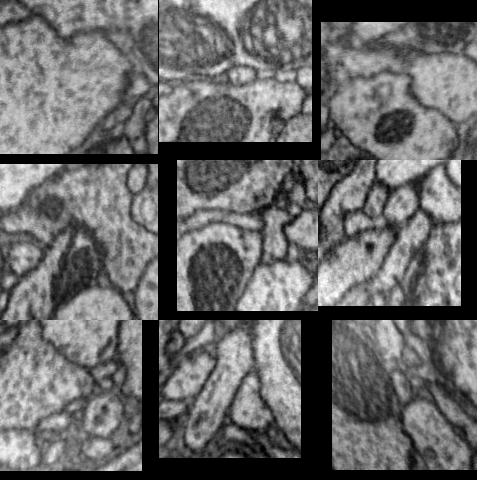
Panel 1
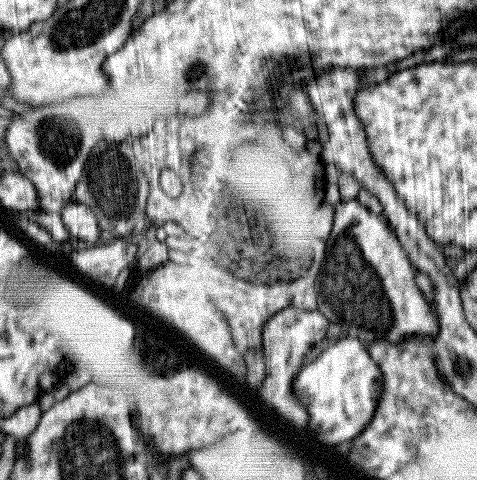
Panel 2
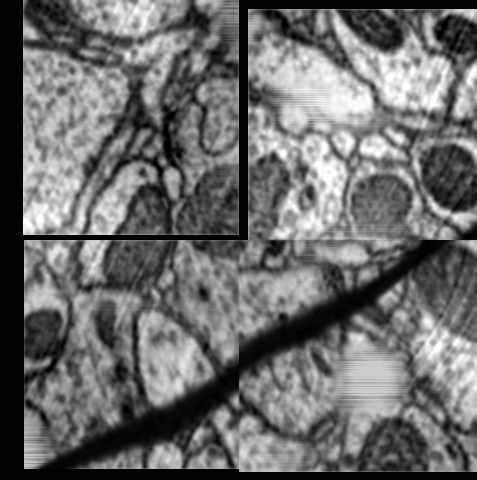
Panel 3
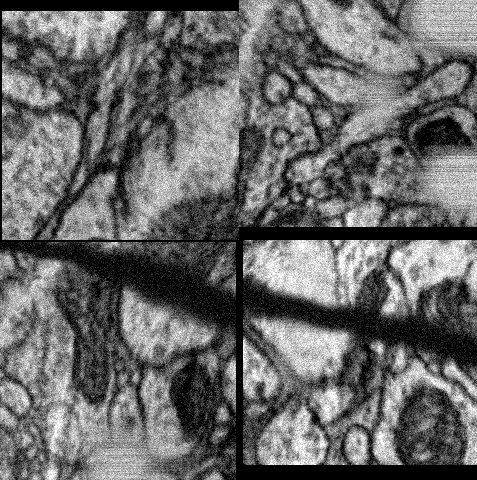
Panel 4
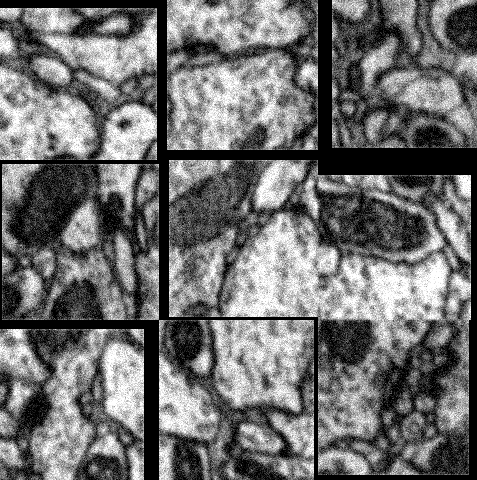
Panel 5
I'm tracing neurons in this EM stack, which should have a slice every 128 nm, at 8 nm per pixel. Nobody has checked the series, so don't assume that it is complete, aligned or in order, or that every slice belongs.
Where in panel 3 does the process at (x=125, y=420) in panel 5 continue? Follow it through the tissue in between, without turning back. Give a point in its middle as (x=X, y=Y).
(x=179, y=379)

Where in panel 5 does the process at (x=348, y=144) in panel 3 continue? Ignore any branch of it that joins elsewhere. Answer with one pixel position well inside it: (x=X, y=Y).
(x=386, y=227)

